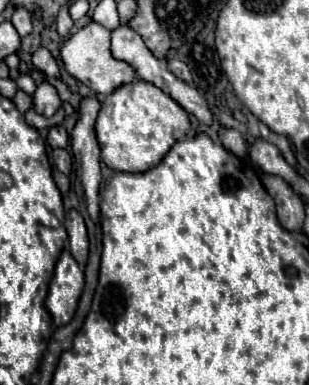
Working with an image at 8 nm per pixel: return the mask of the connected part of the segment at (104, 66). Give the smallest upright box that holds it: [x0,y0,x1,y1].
[59,21,135,95]

